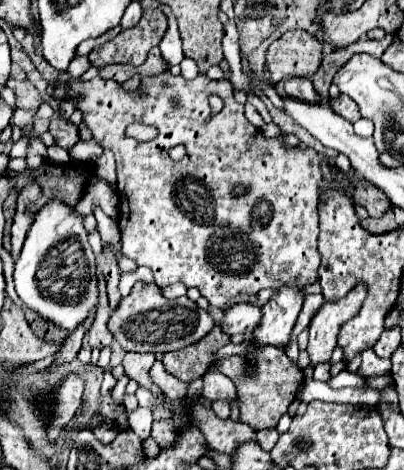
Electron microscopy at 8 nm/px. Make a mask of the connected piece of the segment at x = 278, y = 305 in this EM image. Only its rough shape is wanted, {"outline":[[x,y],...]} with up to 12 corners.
{"outline":[[281,286],[261,308],[251,340],[283,348],[303,308],[299,286]]}

